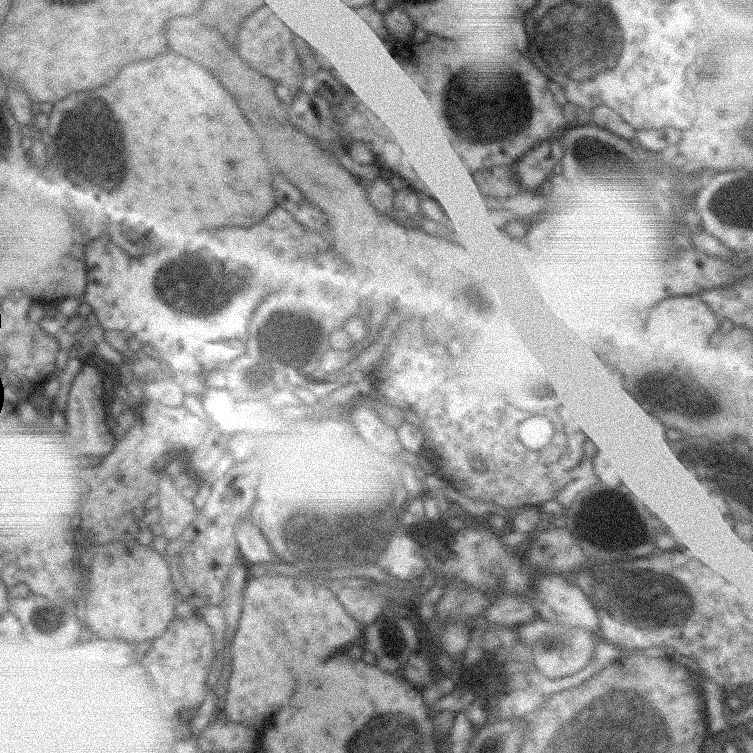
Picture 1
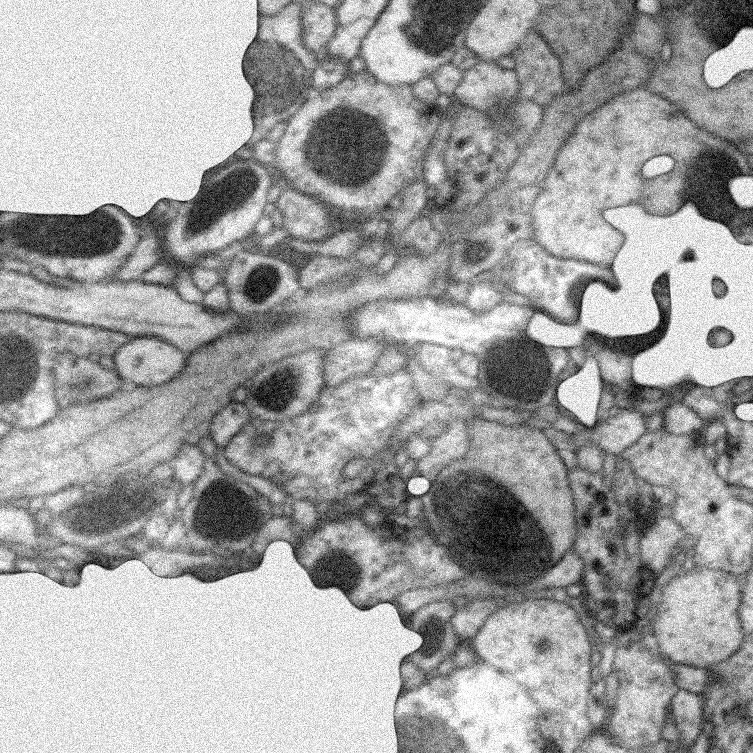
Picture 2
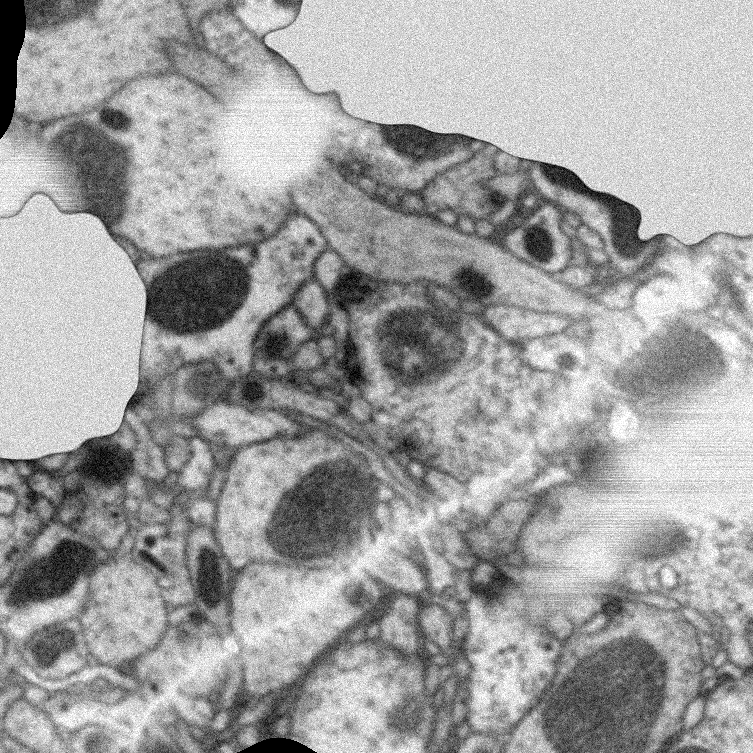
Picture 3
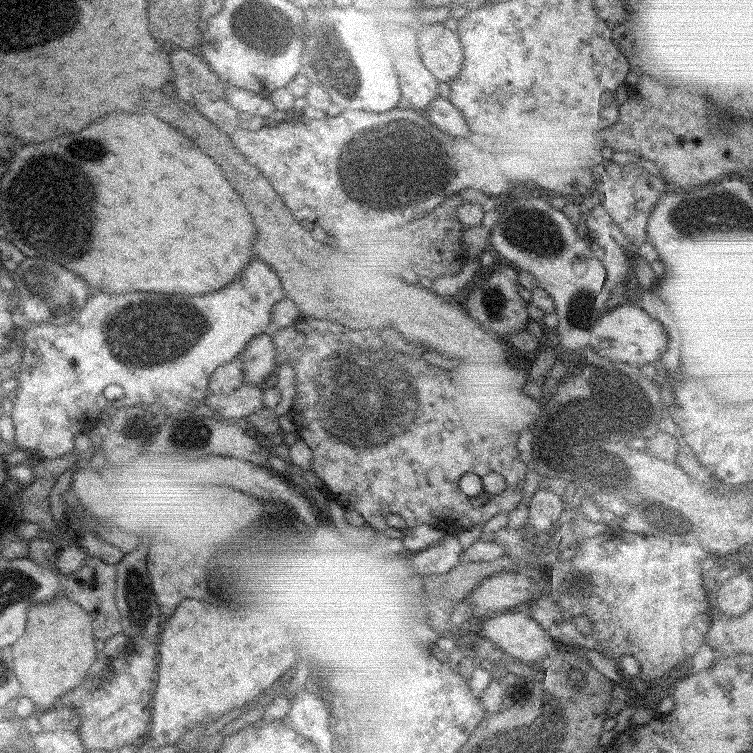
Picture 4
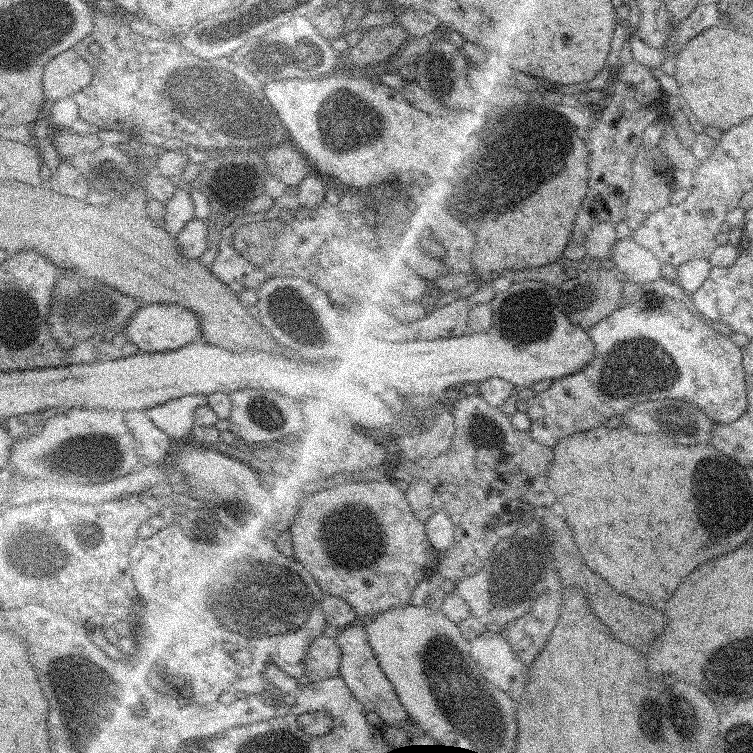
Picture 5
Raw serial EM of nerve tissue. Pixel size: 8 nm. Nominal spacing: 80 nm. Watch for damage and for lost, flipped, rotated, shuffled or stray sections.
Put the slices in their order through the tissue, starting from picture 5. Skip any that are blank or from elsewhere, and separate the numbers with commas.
5, 2, 1, 3, 4

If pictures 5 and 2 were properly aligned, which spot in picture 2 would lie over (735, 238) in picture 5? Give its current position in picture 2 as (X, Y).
(717, 455)

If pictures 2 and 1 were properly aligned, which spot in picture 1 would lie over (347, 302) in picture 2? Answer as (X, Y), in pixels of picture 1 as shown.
(449, 280)

